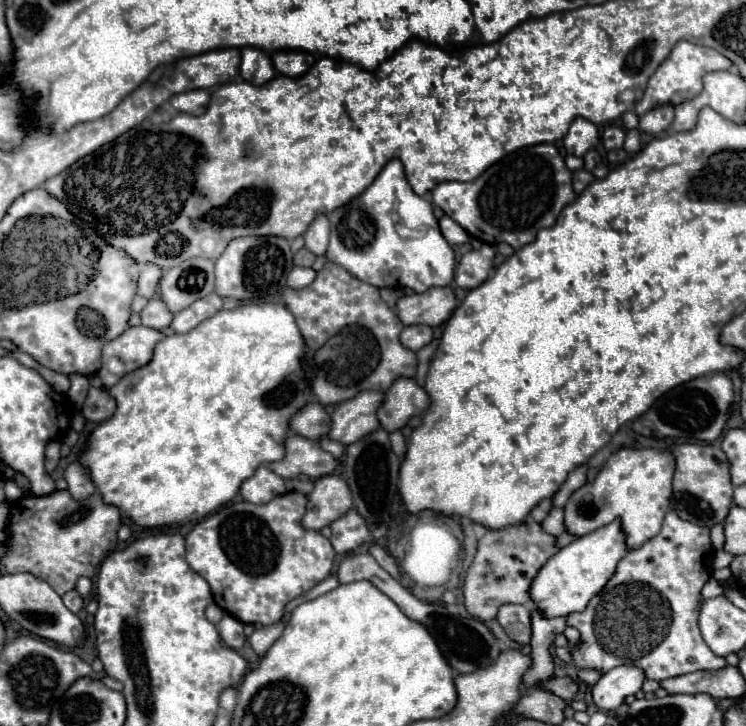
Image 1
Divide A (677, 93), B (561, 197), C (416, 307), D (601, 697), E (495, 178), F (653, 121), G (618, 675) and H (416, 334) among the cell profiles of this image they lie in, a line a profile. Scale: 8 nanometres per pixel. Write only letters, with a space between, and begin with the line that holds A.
A
B E
C
D G
F
H

